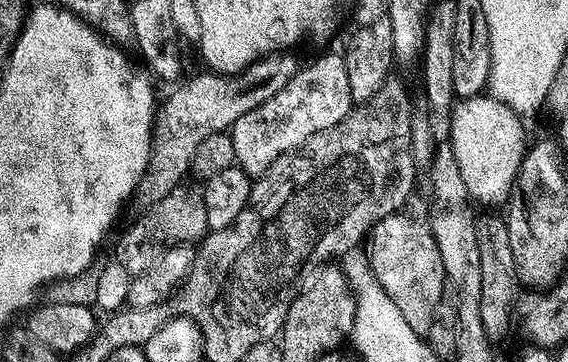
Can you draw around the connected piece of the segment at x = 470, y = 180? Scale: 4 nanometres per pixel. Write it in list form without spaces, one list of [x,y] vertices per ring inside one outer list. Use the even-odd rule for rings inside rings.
[[[487,93],[472,95],[453,104],[448,145],[462,181],[477,204],[505,204],[510,198],[528,148],[521,116]]]

